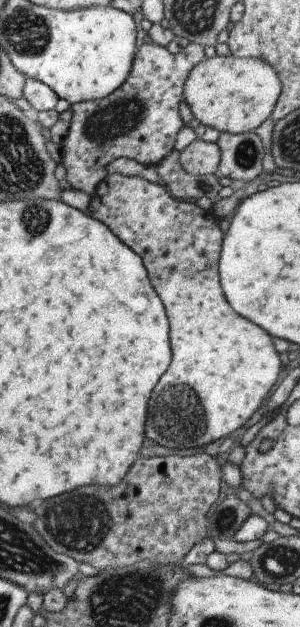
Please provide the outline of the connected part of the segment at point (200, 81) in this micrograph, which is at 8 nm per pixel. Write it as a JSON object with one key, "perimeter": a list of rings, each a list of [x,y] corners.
{"perimeter":[[[221,57],[200,61],[187,76],[183,98],[193,118],[221,133],[240,134],[256,130],[271,116],[281,84],[273,66],[260,59]]]}

